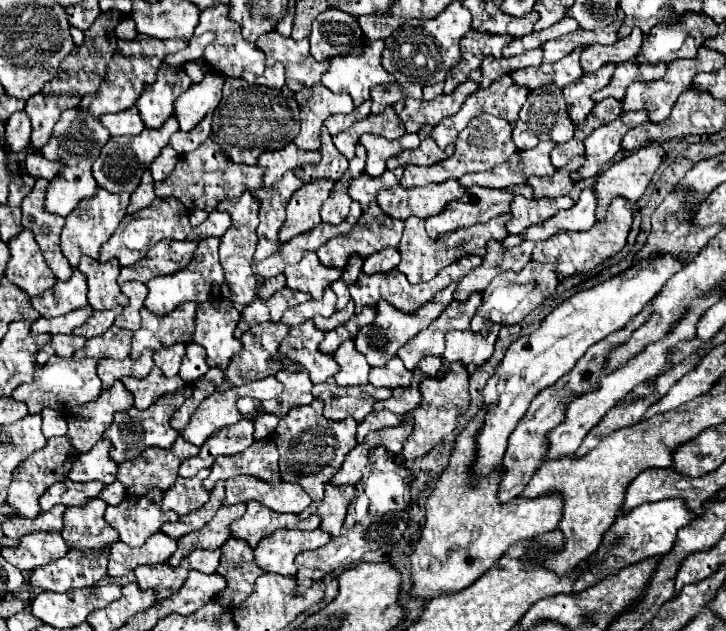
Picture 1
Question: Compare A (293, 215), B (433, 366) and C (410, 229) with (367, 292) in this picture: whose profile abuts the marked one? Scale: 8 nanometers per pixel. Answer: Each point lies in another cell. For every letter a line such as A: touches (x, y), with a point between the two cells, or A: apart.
A: apart
B: apart
C: touches (407, 278)

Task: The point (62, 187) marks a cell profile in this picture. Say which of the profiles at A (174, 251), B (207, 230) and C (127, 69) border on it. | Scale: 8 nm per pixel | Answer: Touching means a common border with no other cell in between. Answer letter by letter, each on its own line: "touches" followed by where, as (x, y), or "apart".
A: apart
B: apart
C: touches (87, 112)

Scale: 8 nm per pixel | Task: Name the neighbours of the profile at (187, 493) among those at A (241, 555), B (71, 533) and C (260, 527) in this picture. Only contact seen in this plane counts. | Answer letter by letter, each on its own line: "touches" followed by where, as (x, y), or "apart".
A: apart
B: apart
C: apart

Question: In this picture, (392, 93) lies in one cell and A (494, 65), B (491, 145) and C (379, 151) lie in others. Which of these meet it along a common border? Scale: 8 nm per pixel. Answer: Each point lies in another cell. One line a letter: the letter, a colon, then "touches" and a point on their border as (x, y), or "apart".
A: apart
B: apart
C: apart

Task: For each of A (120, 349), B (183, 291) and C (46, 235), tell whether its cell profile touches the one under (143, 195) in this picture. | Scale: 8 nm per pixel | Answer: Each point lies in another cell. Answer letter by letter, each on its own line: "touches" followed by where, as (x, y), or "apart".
A: apart
B: apart
C: apart

